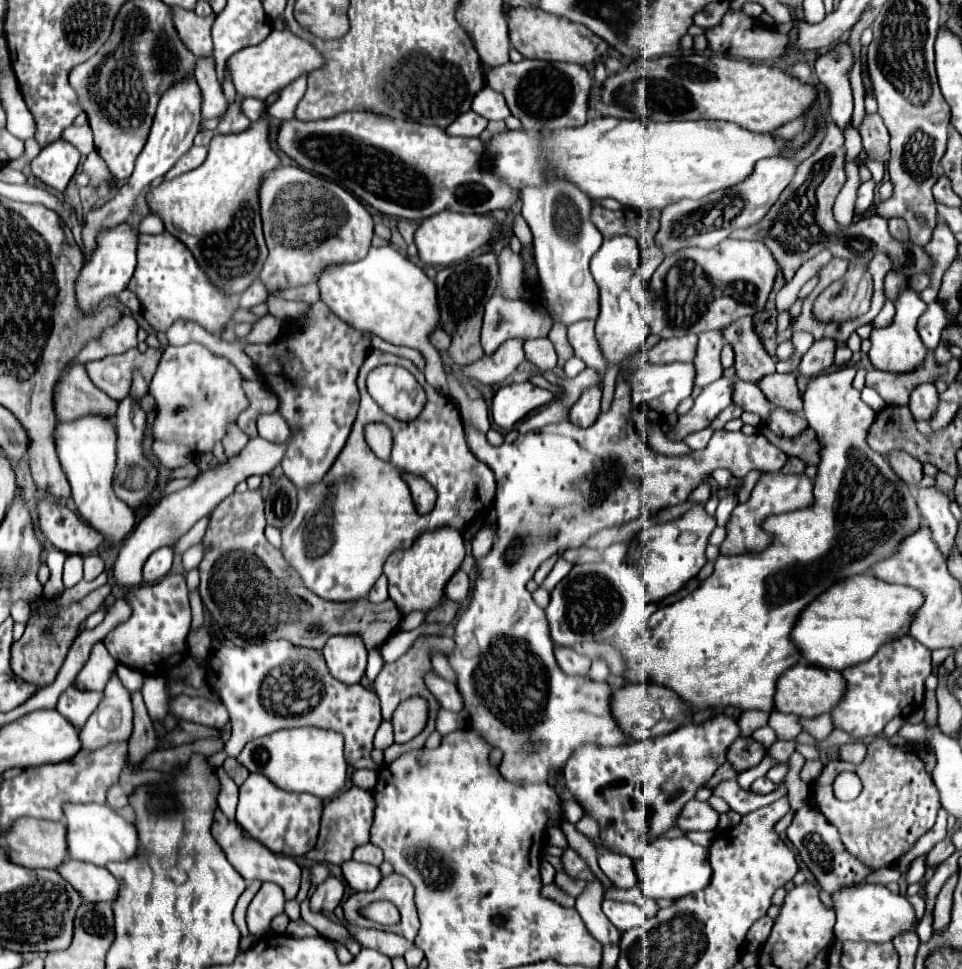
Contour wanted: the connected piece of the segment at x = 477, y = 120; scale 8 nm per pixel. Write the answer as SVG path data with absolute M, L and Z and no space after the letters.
M466 112L466 114L460 114L448 128L446 128L446 132L450 134L450 136L480 136L482 134L482 130L486 128L486 124L488 124L488 120L486 118L482 118L480 114L476 114L476 112Z

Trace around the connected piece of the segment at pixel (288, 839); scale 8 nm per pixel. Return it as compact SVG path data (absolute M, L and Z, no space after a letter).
M254 772L246 778L240 786L240 802L236 810L236 822L252 834L258 842L264 842L272 852L286 854L286 856L304 856L316 846L318 830L320 830L320 816L322 816L324 802L310 794L292 794L268 780L264 774Z

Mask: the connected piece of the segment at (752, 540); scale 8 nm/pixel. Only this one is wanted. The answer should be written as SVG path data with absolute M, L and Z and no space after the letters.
M764 474L752 490L752 496L746 504L738 504L732 512L732 518L726 526L728 536L720 546L720 554L742 554L750 550L764 550L770 542L768 536L760 530L760 522L770 514L782 514L788 510L798 510L812 504L812 480L806 474L782 476L782 474Z

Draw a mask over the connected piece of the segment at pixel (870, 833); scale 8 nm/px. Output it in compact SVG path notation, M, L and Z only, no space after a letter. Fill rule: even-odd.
M882 736L868 744L868 754L860 764L830 760L820 778L810 784L808 792L810 806L818 808L826 820L838 828L848 852L872 868L884 868L906 852L934 826L936 814L942 808L938 788L918 754L906 752ZM842 770L856 772L864 786L860 796L852 802L840 802L832 792L832 782Z

